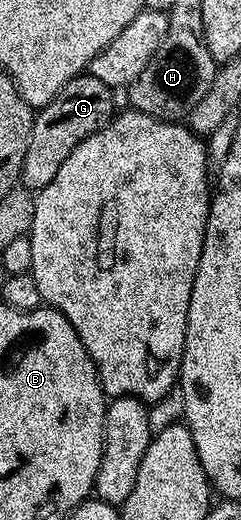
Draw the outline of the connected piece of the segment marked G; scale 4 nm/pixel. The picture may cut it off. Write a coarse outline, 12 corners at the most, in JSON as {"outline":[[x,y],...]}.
{"outline":[[90,73],[38,108],[19,174],[32,193],[115,114]]}

